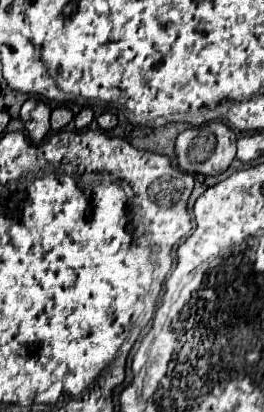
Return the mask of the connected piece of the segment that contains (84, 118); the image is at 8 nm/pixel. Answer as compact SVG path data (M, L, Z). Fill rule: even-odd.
M82 108L80 114L74 118L74 124L76 124L78 130L82 130L82 128L86 128L92 120L94 120L94 112L92 112L92 108Z

